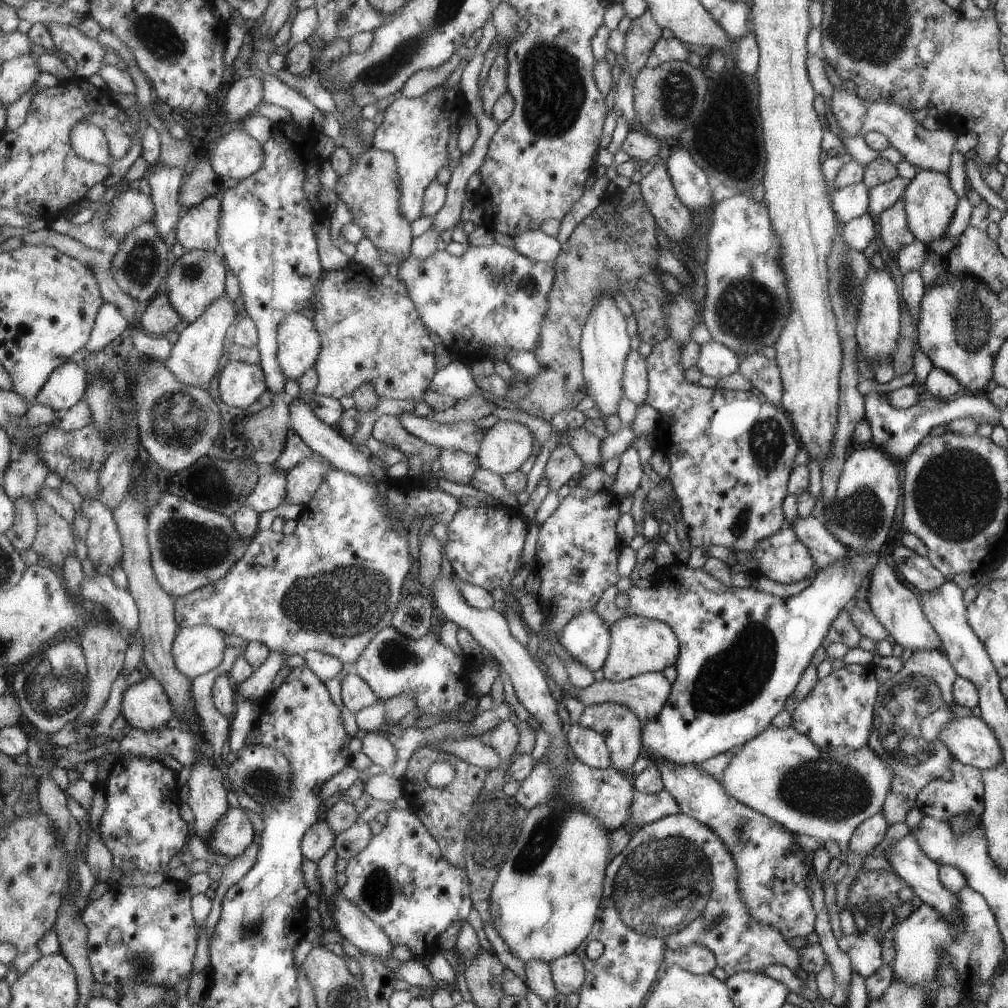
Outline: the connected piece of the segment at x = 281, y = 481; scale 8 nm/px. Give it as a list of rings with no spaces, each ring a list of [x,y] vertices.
[[[276,467],[265,468],[246,505],[261,513],[276,509],[288,497],[288,472]]]

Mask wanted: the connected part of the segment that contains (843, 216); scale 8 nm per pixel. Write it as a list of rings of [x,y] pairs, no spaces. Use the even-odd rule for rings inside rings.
[[[861,182],[841,187],[832,194],[832,209],[839,223],[845,224],[866,212],[868,189]]]

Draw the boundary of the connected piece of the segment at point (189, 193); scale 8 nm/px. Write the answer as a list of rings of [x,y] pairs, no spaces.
[[[201,160],[193,168],[185,184],[182,184],[178,200],[180,205],[191,208],[206,198],[215,196],[219,188],[220,176],[215,172],[211,163]]]

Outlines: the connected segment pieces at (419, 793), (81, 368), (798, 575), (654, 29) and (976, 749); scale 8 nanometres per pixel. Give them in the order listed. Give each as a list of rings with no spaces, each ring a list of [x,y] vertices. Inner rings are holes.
[[[419,747],[409,761],[403,776],[405,796],[409,808],[419,816],[429,829],[429,832],[440,842],[444,857],[459,868],[466,868],[465,847],[470,823],[470,810],[478,801],[483,789],[486,788],[489,771],[446,751],[435,751],[429,747]],[[437,761],[450,762],[456,770],[455,780],[444,787],[429,784],[427,773]]]
[[[64,362],[52,372],[37,395],[36,402],[62,414],[83,400],[88,380],[85,363]]]
[[[789,526],[776,530],[775,533],[757,542],[753,550],[733,551],[733,553],[736,562],[741,565],[749,560],[755,560],[756,569],[753,576],[765,576],[765,578],[781,584],[789,584],[806,578],[813,563],[808,548],[796,537],[794,530]]]
[[[647,9],[637,18],[630,20],[630,26],[624,33],[623,71],[634,76],[635,72],[646,66],[650,50],[653,43],[660,37],[660,31],[661,28],[653,22],[652,14]]]
[[[954,717],[940,730],[940,741],[950,750],[952,758],[963,766],[983,769],[1002,760],[1003,751],[996,735],[977,717]]]

